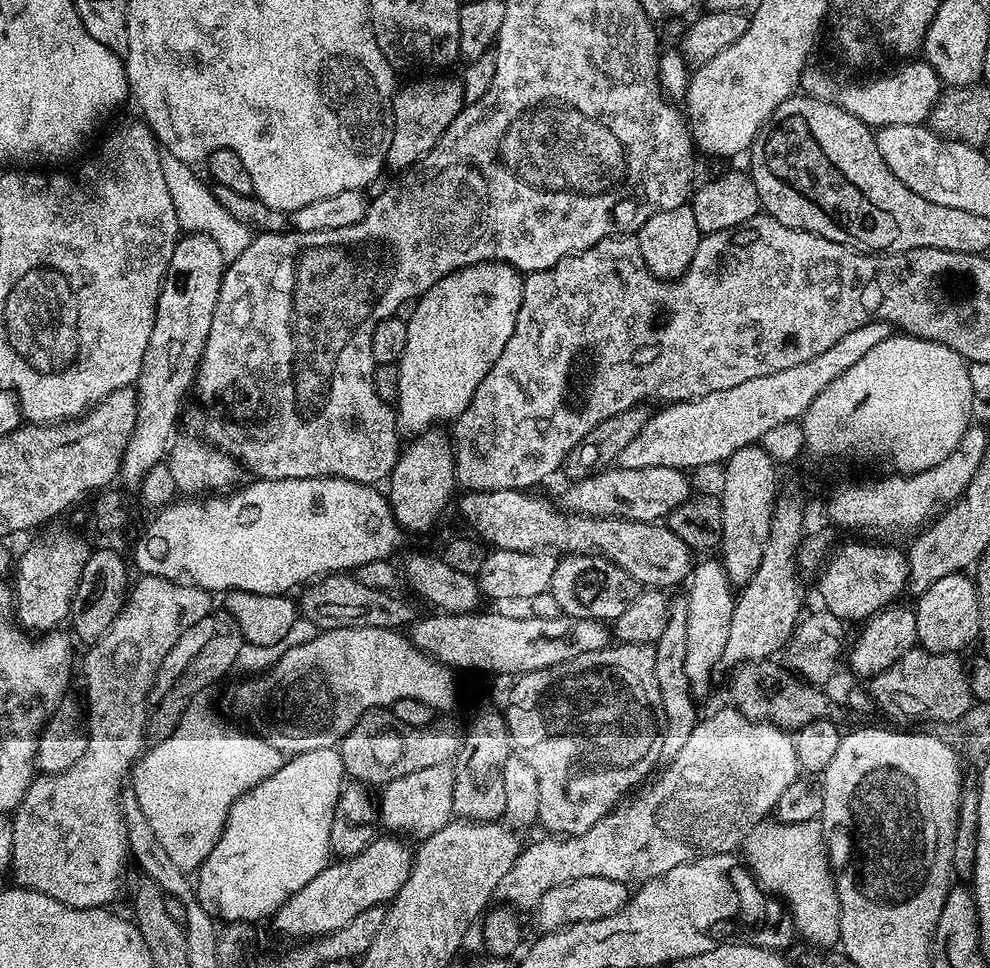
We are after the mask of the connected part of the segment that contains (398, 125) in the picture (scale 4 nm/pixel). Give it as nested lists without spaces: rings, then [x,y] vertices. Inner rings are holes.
[[[428,74],[425,80],[412,80],[408,85],[397,87],[392,98],[394,134],[390,138],[390,150],[386,161],[392,170],[407,170],[420,163],[442,134],[458,118],[466,103],[464,81],[448,74]]]

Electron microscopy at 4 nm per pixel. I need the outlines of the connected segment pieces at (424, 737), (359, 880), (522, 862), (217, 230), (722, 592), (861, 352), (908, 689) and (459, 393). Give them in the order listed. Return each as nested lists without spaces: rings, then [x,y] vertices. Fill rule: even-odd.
[[[373,708],[372,711],[365,712],[364,717],[338,745],[345,773],[353,781],[365,786],[383,786],[406,774],[414,774],[414,770],[426,770],[426,766],[438,766],[455,761],[462,752],[462,736],[460,740],[454,729],[436,727],[406,726],[406,722],[398,722],[398,718],[394,718],[394,714],[388,708]]]
[[[388,834],[385,840],[383,838],[373,840],[372,844],[366,846],[366,850],[362,850],[357,856],[340,858],[329,863],[328,867],[323,868],[314,879],[306,882],[306,886],[302,886],[302,890],[298,890],[293,896],[289,896],[288,901],[276,911],[274,923],[276,923],[277,930],[285,932],[288,936],[323,938],[329,932],[346,927],[352,919],[357,918],[358,914],[362,914],[364,910],[387,905],[396,897],[398,890],[402,890],[406,878],[410,878],[410,870],[412,869],[413,849],[411,847],[408,849],[400,840],[403,839]]]
[[[727,707],[714,713],[709,720],[701,719],[697,723],[686,746],[682,746],[672,762],[674,764],[653,786],[652,792],[638,797],[633,804],[625,803],[617,807],[580,836],[536,840],[525,852],[524,849],[517,851],[516,860],[510,870],[506,870],[506,878],[498,882],[496,896],[504,899],[501,901],[513,909],[535,909],[551,888],[569,884],[578,878],[605,876],[629,886],[639,886],[698,856],[735,853],[754,825],[773,815],[778,798],[782,798],[786,786],[801,775],[802,769],[792,736],[785,729],[775,724],[748,720],[735,707]]]
[[[167,154],[161,155],[160,161],[162,162],[162,178],[166,178],[166,190],[170,190],[170,202],[174,202],[174,214],[178,214],[181,229],[185,233],[201,232],[214,238],[214,242],[218,245],[218,250],[222,250],[222,258],[226,262],[237,260],[242,254],[242,250],[246,250],[246,246],[250,246],[250,242],[254,238],[253,229],[242,226],[242,222],[234,222],[234,218],[230,218],[230,214],[226,214],[222,202],[218,202],[218,198],[214,198],[211,187],[207,183],[204,185],[196,177],[197,169],[193,165]]]
[[[719,559],[704,560],[695,565],[687,581],[688,617],[684,620],[684,676],[692,687],[691,695],[704,696],[712,684],[712,671],[724,656],[728,639],[734,636],[732,615],[736,605],[734,585]]]
[[[884,321],[870,322],[866,326],[858,326],[858,330],[850,330],[846,338],[834,342],[832,350],[825,350],[820,356],[810,358],[806,362],[798,362],[798,366],[790,366],[778,374],[762,374],[762,378],[750,378],[750,382],[742,382],[738,386],[730,386],[730,390],[714,390],[705,396],[691,400],[669,403],[661,412],[653,411],[649,415],[646,426],[642,426],[642,434],[633,438],[622,450],[618,464],[622,468],[649,468],[650,466],[666,466],[667,468],[704,468],[707,464],[723,465],[743,448],[753,447],[763,441],[764,435],[788,420],[799,421],[805,410],[854,362],[858,362],[870,350],[874,350],[887,336],[893,335],[894,328]],[[844,352],[841,360],[832,361],[834,353]]]
[[[917,646],[911,652],[907,652],[894,666],[890,666],[884,672],[871,677],[870,696],[882,711],[888,716],[901,716],[904,720],[944,720],[951,722],[962,718],[966,710],[970,710],[974,703],[974,697],[968,681],[969,669],[960,661],[961,657],[947,652],[925,652]]]
[[[484,260],[451,272],[439,280],[430,291],[419,297],[414,318],[408,321],[406,350],[399,362],[400,393],[398,399],[398,420],[412,434],[431,429],[439,420],[455,421],[468,409],[468,403],[478,390],[478,382],[486,378],[488,371],[498,362],[510,334],[514,334],[516,315],[524,297],[524,276],[502,260]]]

